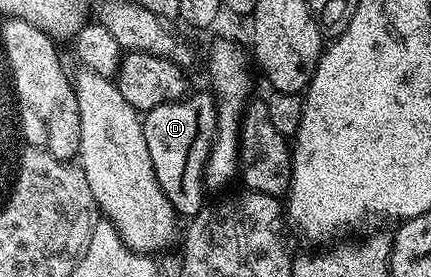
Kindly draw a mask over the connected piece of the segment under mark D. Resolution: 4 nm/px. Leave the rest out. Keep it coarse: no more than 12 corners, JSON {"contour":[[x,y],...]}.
{"contour":[[188,93],[143,118],[145,148],[176,215],[205,205],[217,103]]}

